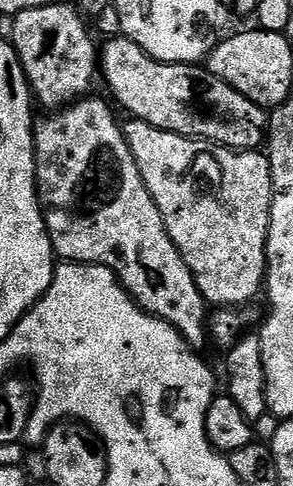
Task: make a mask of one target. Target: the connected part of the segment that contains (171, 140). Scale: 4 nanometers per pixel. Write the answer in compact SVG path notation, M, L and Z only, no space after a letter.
M133 117L125 120L124 130L128 145L132 149L132 157L136 157L136 165L140 169L140 177L144 181L148 193L152 193L152 201L156 201L156 209L160 209L160 217L164 217L164 225L166 226L168 237L172 237L176 249L180 253L180 257L184 257L184 261L194 275L196 285L206 299L207 304L213 305L218 309L223 307L237 307L242 309L250 305L246 303L252 302L257 295L259 298L266 278L266 238L268 237L270 210L272 209L272 197L274 196L272 169L270 168L269 158L258 149L252 151L235 151L232 147L222 147L218 143L211 143L209 139L190 139L180 133L161 131Z

